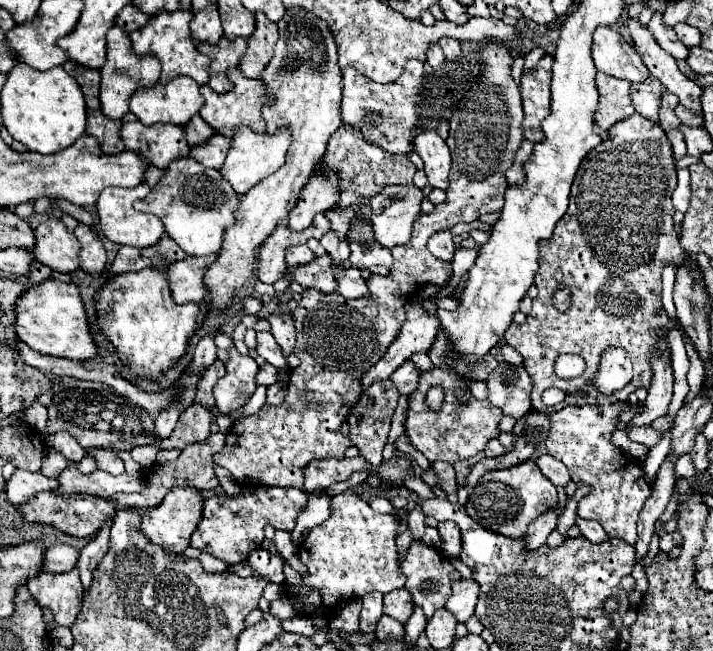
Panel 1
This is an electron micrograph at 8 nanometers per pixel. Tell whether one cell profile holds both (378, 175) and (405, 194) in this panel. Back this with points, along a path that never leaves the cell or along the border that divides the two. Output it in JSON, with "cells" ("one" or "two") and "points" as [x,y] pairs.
{"cells":"two","points":[[369,219],[371,215],[370,201],[374,198],[374,195],[377,195],[384,187],[390,185],[400,186],[413,183]]}

